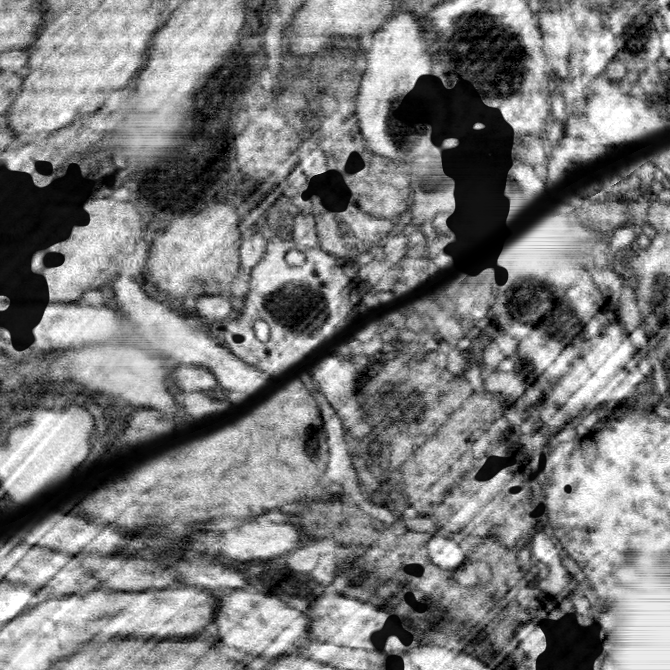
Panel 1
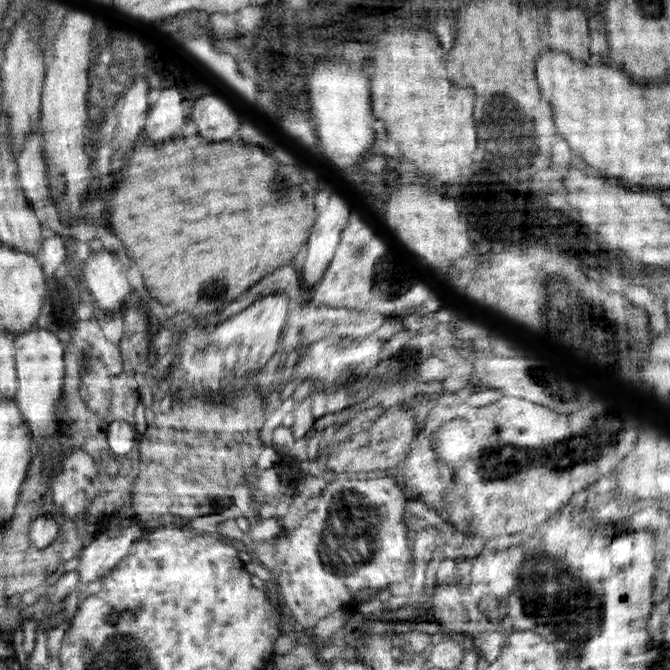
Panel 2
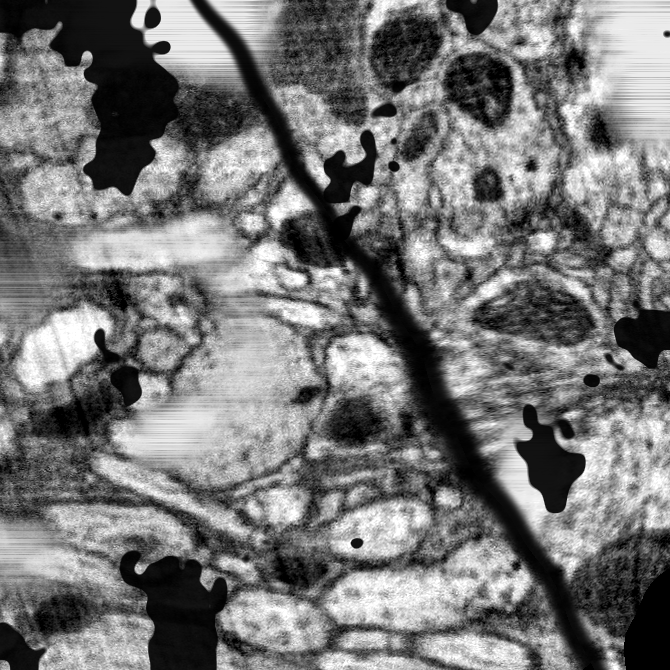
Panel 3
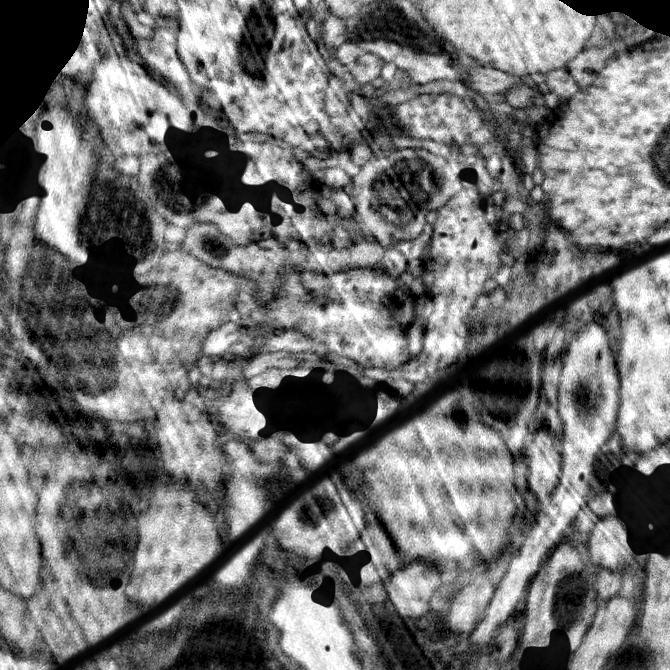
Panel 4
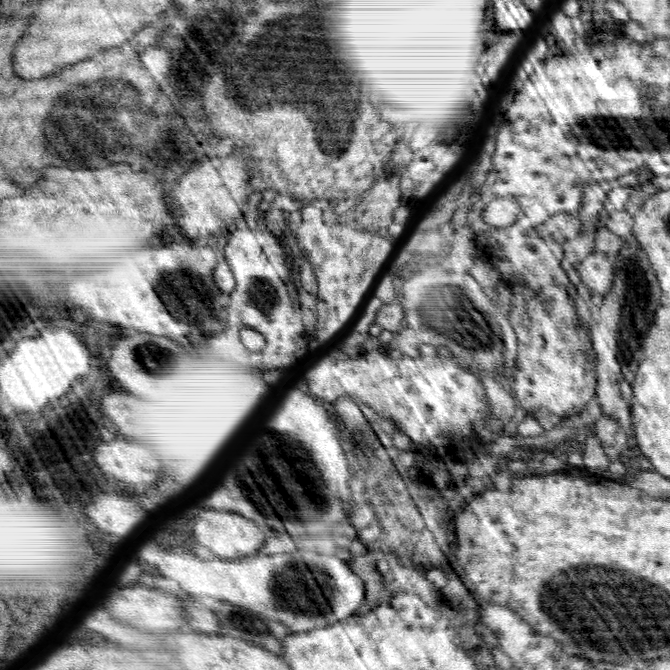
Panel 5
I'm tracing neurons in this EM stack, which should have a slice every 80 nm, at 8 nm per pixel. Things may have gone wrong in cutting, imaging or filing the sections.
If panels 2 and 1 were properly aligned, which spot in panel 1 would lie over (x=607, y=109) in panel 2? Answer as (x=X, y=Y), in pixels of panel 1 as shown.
(x=85, y=48)

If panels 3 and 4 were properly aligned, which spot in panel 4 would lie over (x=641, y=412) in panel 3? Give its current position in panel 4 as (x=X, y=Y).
(x=548, y=152)

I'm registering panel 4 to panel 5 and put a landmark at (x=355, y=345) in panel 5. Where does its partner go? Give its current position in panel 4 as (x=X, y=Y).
(x=416, y=298)

